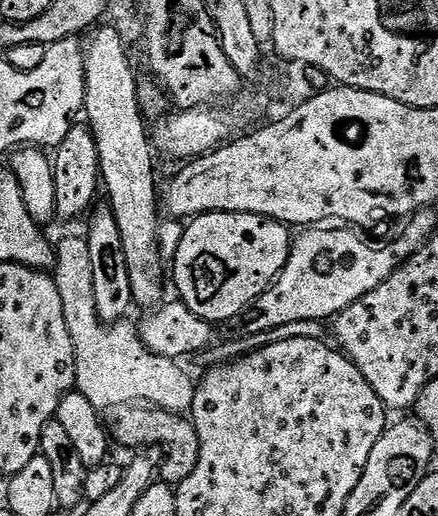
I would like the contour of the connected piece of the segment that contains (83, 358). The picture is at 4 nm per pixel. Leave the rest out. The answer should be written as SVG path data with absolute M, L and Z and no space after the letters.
M69 236L56 243L53 277L59 287L67 330L76 350L76 391L90 399L100 412L136 404L178 414L188 413L192 409L197 384L178 361L147 350L138 327L131 321L104 325L98 318L91 254L84 237Z

